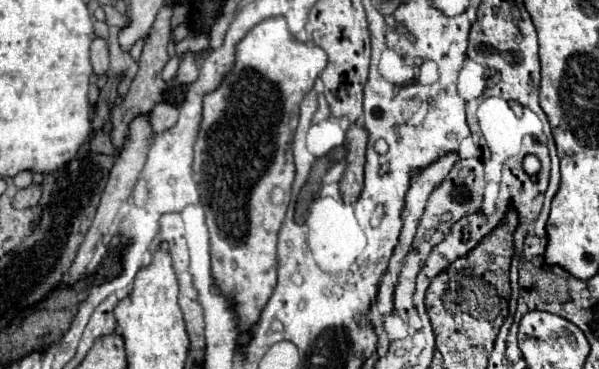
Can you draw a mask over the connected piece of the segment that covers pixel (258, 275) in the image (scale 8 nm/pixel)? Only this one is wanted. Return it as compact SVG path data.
M282 17L262 21L240 41L236 51L236 69L228 73L224 85L204 97L202 129L194 145L194 173L200 183L206 223L210 231L212 275L216 285L236 301L240 317L240 339L244 329L256 323L260 309L270 299L276 287L276 239L290 201L290 187L294 181L292 139L298 125L298 105L308 91L312 91L316 77L324 71L328 55L312 43L298 43L286 27Z

